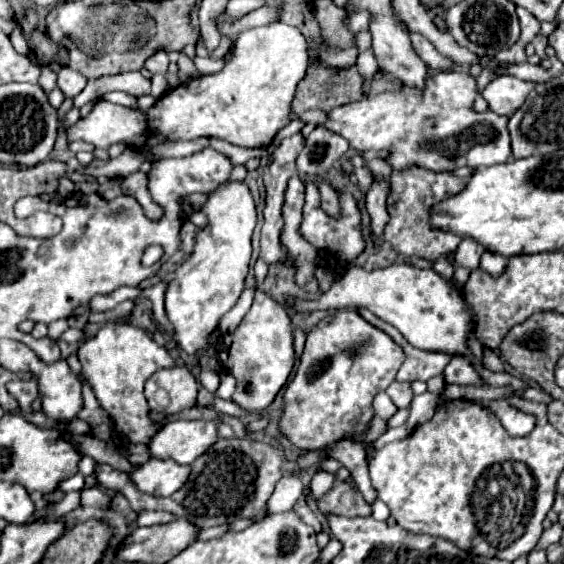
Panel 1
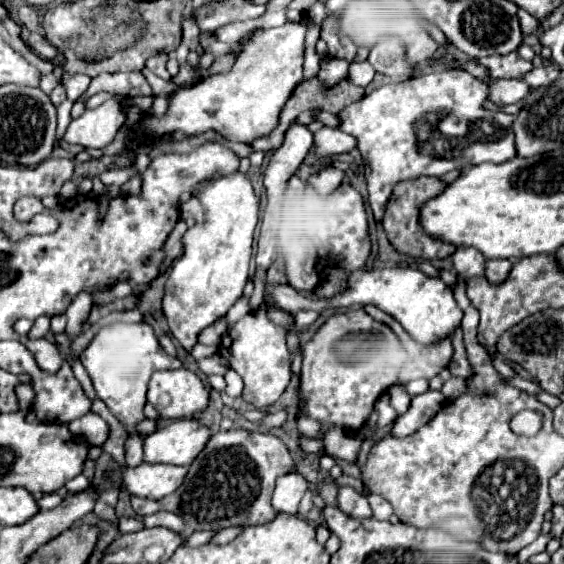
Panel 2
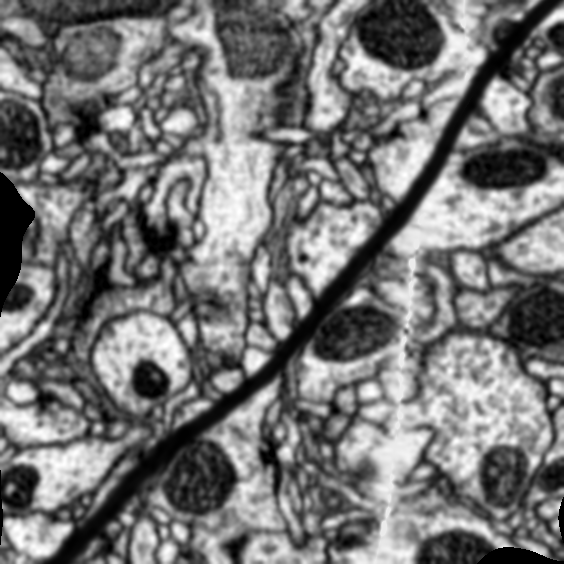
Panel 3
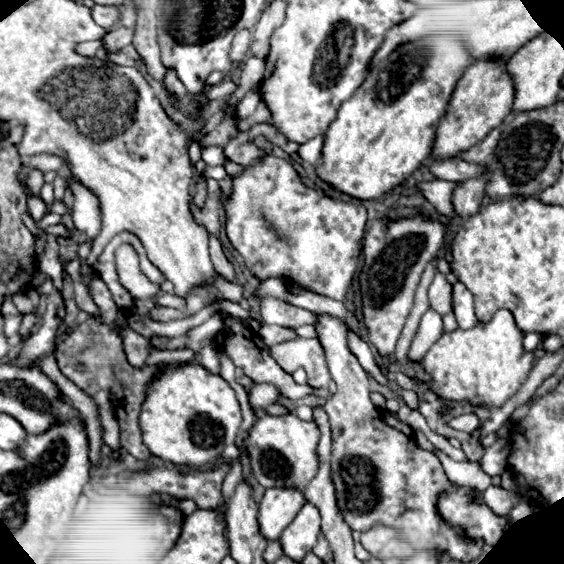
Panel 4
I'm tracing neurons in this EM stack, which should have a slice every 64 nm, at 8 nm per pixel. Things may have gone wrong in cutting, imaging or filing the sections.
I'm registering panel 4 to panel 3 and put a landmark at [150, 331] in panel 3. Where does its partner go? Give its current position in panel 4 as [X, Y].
[184, 395]

